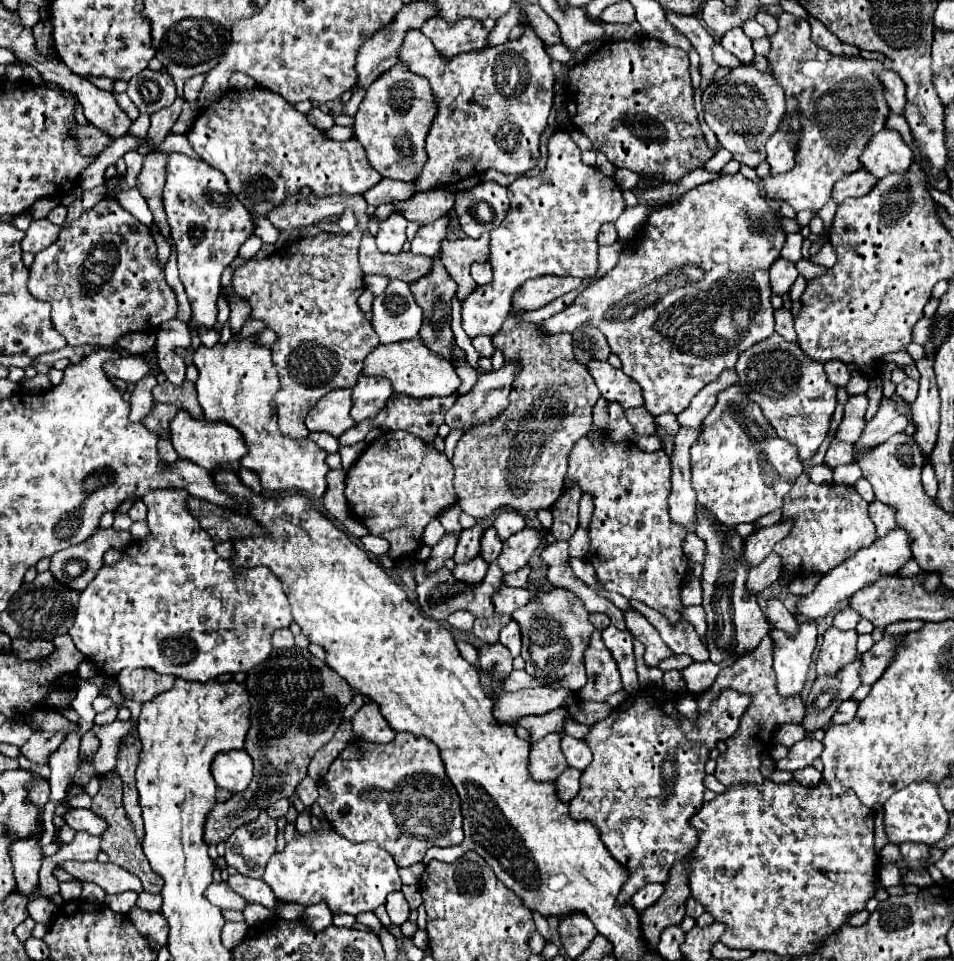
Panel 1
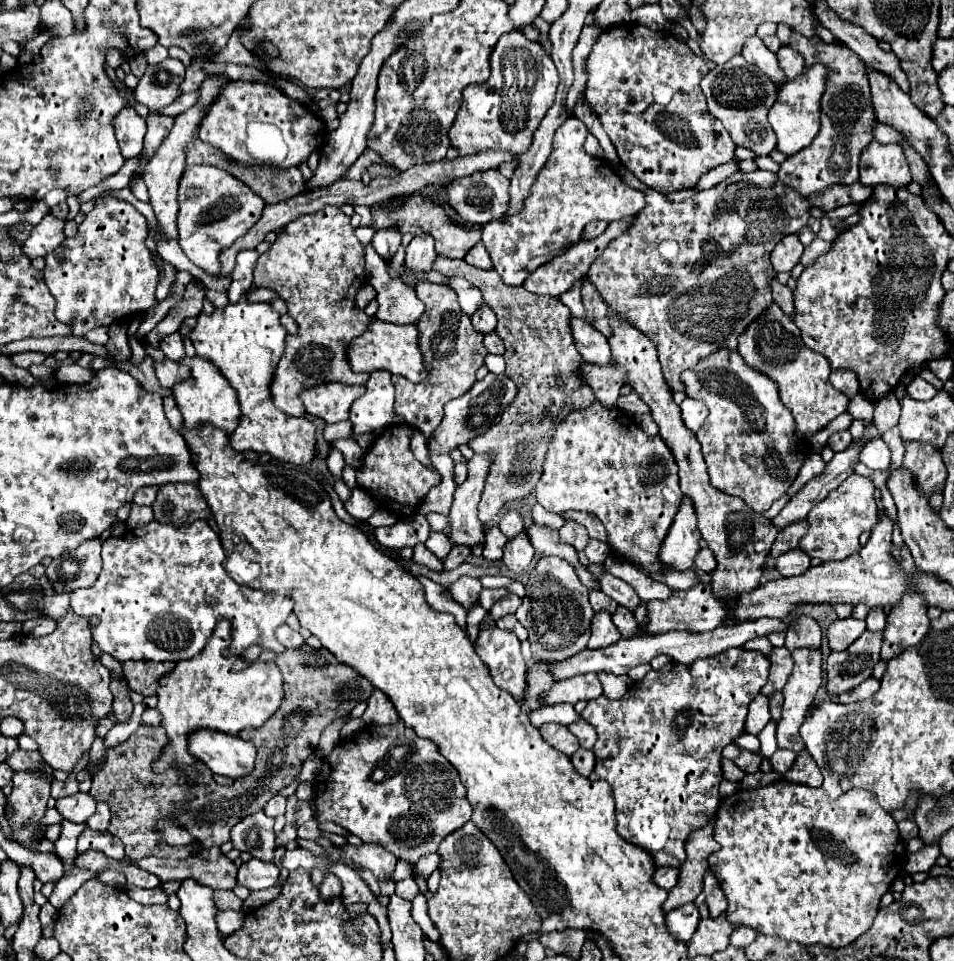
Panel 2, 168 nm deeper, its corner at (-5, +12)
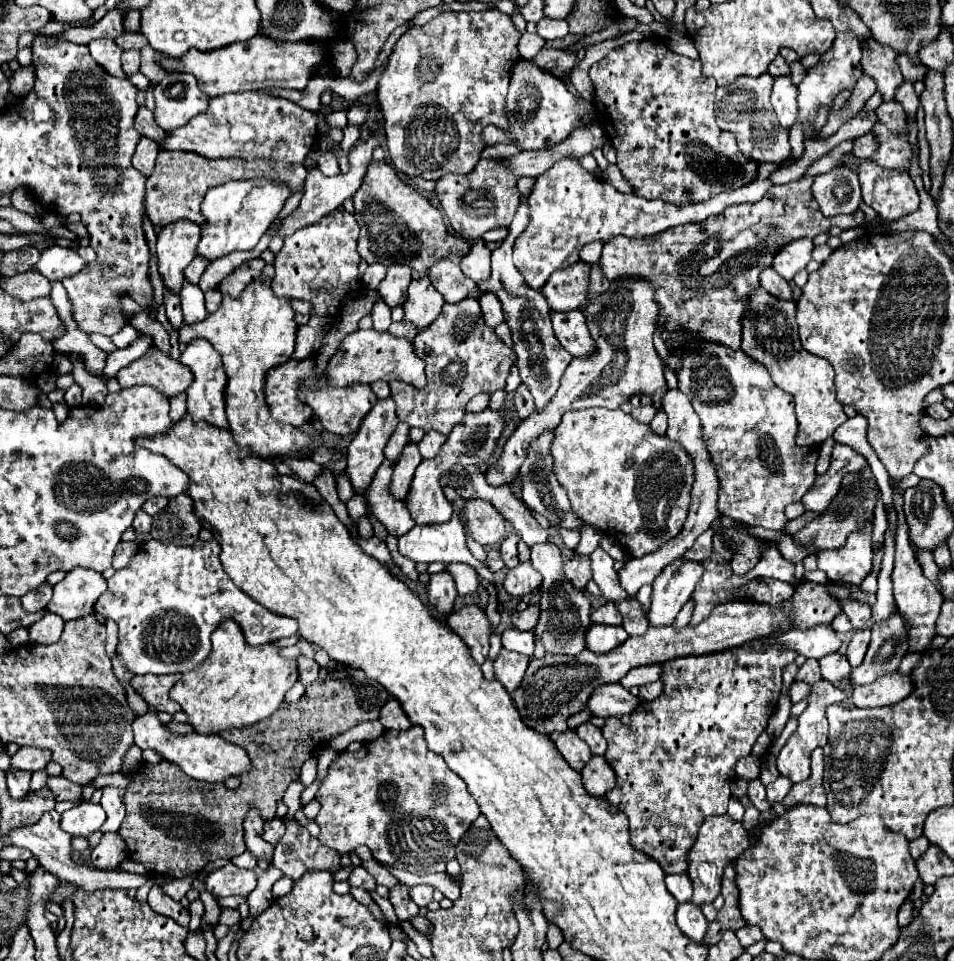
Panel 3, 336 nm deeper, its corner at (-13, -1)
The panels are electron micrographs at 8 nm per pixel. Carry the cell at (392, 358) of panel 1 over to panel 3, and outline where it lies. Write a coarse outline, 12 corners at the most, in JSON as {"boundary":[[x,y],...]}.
{"boundary":[[354,331],[330,357],[332,387],[404,381],[426,385],[406,339]]}

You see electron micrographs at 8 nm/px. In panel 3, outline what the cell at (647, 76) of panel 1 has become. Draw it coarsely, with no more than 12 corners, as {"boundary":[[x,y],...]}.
{"boundary":[[646,37],[590,67],[634,195],[756,179],[698,59]]}

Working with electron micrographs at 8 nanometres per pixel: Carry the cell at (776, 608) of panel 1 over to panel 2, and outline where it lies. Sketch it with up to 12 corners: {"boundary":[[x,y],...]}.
{"boundary":[[810,616],[792,620],[786,648],[820,648],[822,628]]}

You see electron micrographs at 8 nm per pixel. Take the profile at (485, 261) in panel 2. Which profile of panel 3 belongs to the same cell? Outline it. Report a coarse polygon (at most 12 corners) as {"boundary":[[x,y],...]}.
{"boundary":[[482,239],[470,243],[462,273],[474,283],[490,277],[490,249]]}

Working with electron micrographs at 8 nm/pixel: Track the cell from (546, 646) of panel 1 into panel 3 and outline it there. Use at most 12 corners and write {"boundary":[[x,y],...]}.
{"boundary":[[554,543],[530,547],[542,573],[534,633],[548,653],[578,655],[590,599],[562,571]]}

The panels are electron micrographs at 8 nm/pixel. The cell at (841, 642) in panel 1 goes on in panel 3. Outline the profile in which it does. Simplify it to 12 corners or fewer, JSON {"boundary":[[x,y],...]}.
{"boundary":[[858,629],[846,657],[852,667],[862,663],[870,629]]}

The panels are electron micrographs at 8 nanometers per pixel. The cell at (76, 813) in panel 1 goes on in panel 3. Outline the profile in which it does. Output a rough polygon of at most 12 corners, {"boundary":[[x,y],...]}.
{"boundary":[[82,801],[62,813],[62,829],[88,837],[106,821],[100,805]]}

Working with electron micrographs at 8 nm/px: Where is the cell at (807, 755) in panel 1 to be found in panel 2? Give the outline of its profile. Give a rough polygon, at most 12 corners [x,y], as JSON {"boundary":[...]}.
{"boundary":[[776,750],[770,758],[774,770],[786,772],[796,760],[796,752]]}

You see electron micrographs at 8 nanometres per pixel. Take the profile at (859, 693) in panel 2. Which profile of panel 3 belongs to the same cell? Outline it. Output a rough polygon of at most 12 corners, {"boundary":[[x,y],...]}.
{"boundary":[[900,671],[854,687],[856,707],[882,707],[914,691]]}

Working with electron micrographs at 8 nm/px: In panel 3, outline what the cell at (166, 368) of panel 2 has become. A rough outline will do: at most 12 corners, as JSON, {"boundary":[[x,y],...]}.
{"boundary":[[152,345],[120,369],[122,387],[150,385],[166,397],[190,387],[192,371]]}

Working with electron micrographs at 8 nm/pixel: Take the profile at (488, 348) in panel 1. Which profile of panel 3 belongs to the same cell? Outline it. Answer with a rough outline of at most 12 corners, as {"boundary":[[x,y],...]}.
{"boundary":[[494,293],[480,297],[484,321],[496,327],[504,321],[504,311]]}

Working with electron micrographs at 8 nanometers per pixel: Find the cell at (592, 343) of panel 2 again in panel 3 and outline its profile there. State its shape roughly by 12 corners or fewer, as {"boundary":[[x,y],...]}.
{"boundary":[[550,311],[556,339],[574,357],[596,345],[582,311]]}

